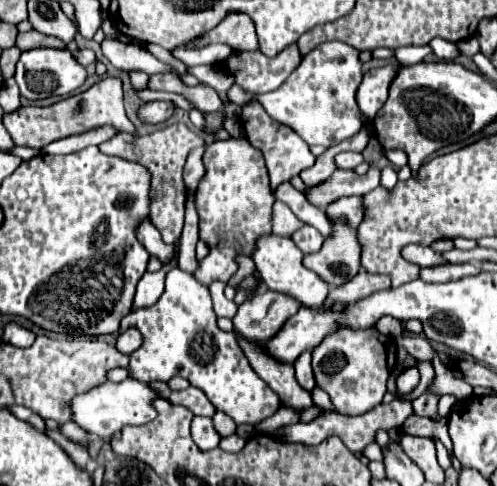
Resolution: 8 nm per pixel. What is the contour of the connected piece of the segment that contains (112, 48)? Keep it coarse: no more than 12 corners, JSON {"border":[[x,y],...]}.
{"border":[[104,40],[102,54],[118,70],[172,70],[140,44]]}

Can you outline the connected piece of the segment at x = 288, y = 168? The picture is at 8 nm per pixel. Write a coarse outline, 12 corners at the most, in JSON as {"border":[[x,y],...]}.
{"border":[[258,100],[242,106],[246,140],[264,154],[274,190],[314,166],[296,132],[268,118]]}

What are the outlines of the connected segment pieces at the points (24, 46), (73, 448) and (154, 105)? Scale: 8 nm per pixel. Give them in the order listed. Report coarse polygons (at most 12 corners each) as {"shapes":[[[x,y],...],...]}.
{"shapes":[[[36,30],[18,32],[16,46],[20,50],[32,48],[66,48],[54,36],[40,34]],[[46,430],[78,466],[86,468],[90,456],[84,446],[70,442],[60,432]],[[144,102],[138,118],[144,124],[162,124],[174,114],[174,102]]]}

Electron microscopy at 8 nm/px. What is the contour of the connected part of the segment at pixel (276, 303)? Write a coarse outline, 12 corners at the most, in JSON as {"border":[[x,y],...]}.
{"border":[[258,292],[238,308],[234,332],[246,340],[272,338],[300,304]]}

